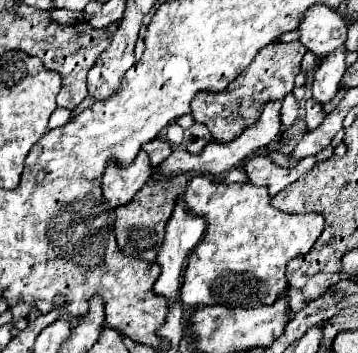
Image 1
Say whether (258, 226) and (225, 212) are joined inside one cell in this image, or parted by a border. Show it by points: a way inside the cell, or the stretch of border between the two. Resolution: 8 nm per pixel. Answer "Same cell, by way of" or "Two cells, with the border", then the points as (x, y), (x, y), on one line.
Same cell, by way of (221, 222)

